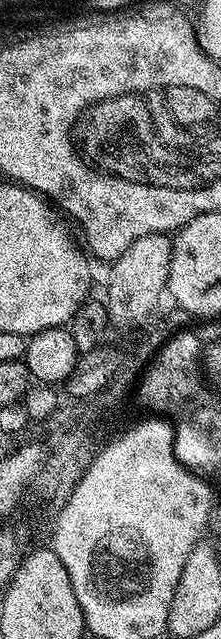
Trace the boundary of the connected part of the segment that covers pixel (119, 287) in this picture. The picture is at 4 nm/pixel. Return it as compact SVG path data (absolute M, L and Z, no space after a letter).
M164 232L143 235L111 263L110 269L113 270L109 273L107 304L116 320L118 317L121 321L127 321L126 323L142 323L146 314L150 314L150 306L166 292L175 245L170 238L168 241L165 237L168 236Z

